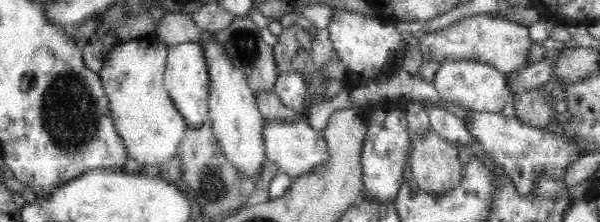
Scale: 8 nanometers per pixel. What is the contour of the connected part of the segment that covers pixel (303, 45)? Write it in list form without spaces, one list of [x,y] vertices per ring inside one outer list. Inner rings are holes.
[[[291,23],[278,36],[278,41],[272,46],[277,74],[291,69],[292,58],[301,49],[311,49],[311,33],[305,31],[301,25]]]

